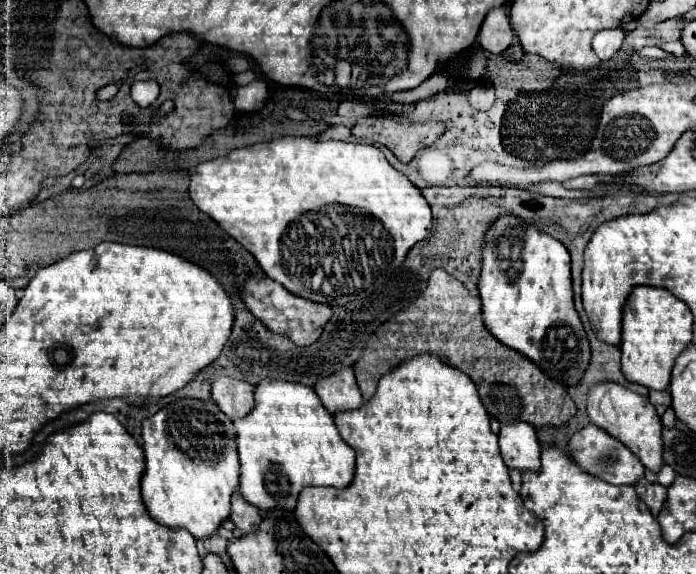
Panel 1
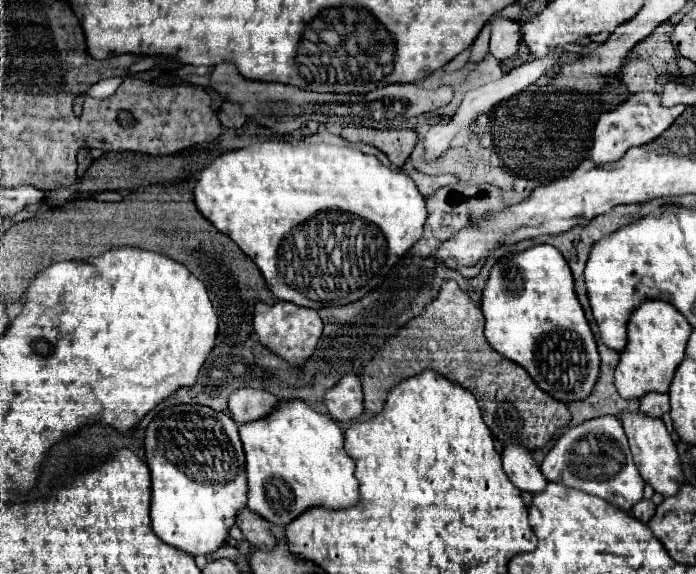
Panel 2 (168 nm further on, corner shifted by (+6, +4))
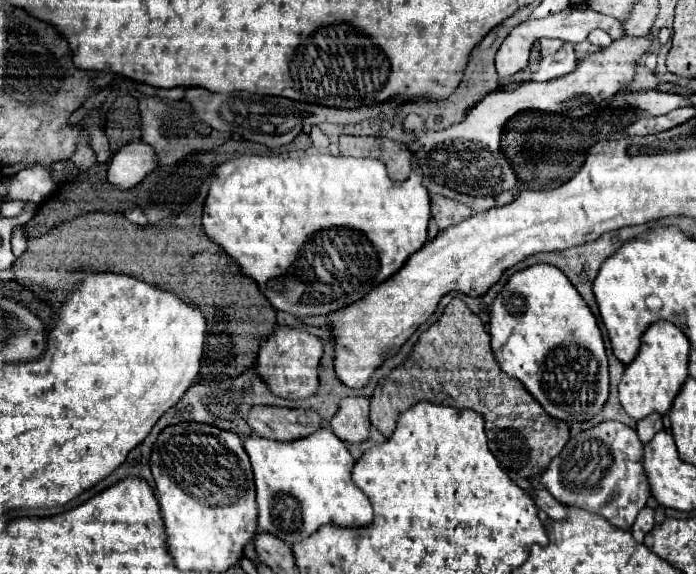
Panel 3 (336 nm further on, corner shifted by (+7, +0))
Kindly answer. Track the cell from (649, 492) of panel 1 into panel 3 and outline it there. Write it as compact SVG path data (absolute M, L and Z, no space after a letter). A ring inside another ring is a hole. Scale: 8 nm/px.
M645 507L645 509L637 515L631 533L633 533L635 541L643 543L643 537L645 537L653 527L655 527L655 521L653 521L653 509L651 509L651 507Z

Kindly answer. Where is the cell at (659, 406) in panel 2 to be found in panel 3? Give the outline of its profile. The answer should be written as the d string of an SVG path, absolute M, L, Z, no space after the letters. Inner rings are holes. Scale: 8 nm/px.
M653 413L651 417L645 417L637 423L637 435L639 435L641 443L647 443L661 429L663 429L663 421L661 421L661 415L657 415L657 413Z

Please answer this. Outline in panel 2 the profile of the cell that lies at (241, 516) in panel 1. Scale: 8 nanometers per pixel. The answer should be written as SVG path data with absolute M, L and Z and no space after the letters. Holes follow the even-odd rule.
M242 509L236 515L236 525L240 527L240 531L244 533L250 545L260 547L260 549L272 549L276 545L276 537L270 531L272 525L264 521L264 517L252 513L250 509Z

